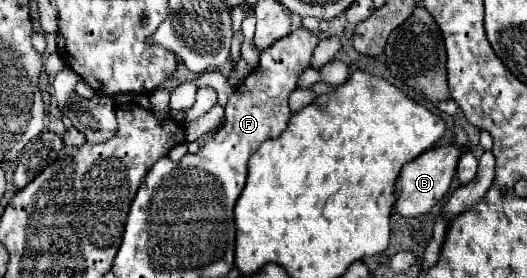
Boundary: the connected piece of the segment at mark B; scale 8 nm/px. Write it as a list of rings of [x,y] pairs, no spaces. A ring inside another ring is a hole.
[[[453,143],[453,145],[429,149],[423,155],[419,155],[415,161],[407,163],[403,167],[403,173],[397,183],[399,199],[395,203],[395,211],[403,217],[419,217],[419,215],[427,213],[431,207],[435,207],[443,199],[443,195],[449,191],[449,185],[451,185],[453,175],[457,171],[457,163],[459,163],[461,153],[463,153],[463,147]]]

